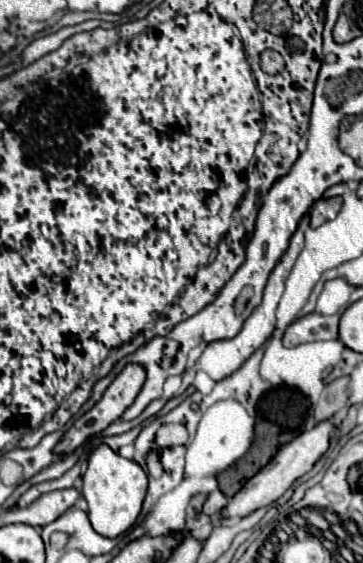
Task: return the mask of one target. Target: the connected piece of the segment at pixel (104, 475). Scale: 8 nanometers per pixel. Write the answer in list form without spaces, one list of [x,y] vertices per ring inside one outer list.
[[[98,445],[88,457],[88,469],[82,475],[82,479],[84,479],[82,493],[84,499],[88,501],[88,517],[94,531],[114,539],[136,523],[148,489],[148,477],[136,461],[118,455],[108,445]]]

